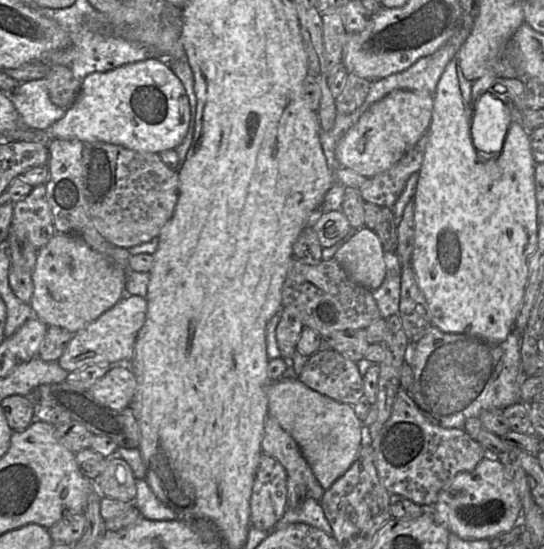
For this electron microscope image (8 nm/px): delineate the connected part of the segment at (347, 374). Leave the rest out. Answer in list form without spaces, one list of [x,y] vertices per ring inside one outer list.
[[[329,347],[311,355],[298,378],[309,388],[352,406],[364,392],[357,362]]]

